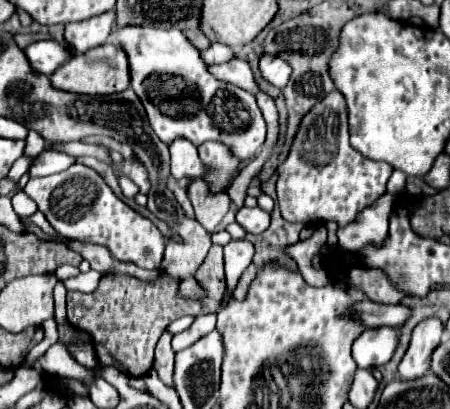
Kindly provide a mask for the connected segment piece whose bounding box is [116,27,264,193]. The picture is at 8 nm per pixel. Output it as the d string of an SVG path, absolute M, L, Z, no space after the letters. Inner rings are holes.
M124 27L116 29L116 41L130 59L130 87L140 97L154 133L168 145L176 137L186 137L194 145L200 145L198 153L208 169L204 181L206 185L214 183L214 193L224 193L240 171L240 159L246 161L254 157L264 145L264 119L254 93L212 77L200 57L200 49L196 49L178 27L170 31L156 27Z

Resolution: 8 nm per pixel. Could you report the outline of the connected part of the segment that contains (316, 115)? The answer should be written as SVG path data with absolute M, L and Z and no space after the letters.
M332 91L302 119L288 159L278 167L276 191L284 219L308 225L334 219L344 227L358 211L386 193L386 183L394 169L384 161L364 157L350 145L348 137L346 99L340 91Z

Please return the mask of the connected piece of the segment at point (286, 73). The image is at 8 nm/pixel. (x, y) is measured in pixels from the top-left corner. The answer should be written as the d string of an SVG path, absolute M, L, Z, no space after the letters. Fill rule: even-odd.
M264 55L260 59L260 71L266 81L270 81L276 87L284 87L292 75L292 67L278 55Z

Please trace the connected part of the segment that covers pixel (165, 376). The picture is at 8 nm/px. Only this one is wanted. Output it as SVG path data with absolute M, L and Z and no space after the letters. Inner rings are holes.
M164 331L158 345L156 345L156 359L154 359L154 369L160 377L160 381L168 387L174 387L174 349L170 347L172 333Z

